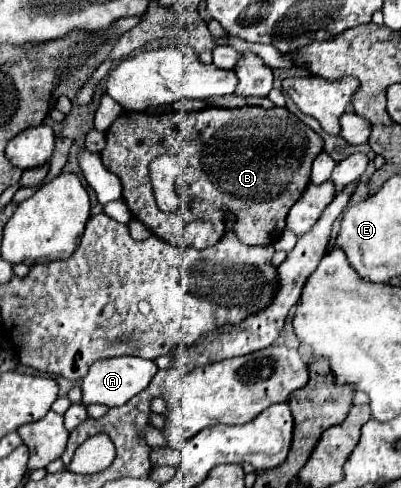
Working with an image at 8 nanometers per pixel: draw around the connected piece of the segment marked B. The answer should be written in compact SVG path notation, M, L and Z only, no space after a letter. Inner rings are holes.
M207 107L203 111L173 111L167 115L149 115L149 113L137 113L127 111L123 113L105 133L105 149L101 151L103 165L115 173L121 179L123 185L123 199L135 219L145 223L157 237L171 245L179 247L195 247L195 249L207 249L215 245L223 229L227 225L227 215L235 217L235 233L241 243L245 245L273 245L283 229L285 219L291 209L291 205L301 197L305 187L309 185L311 175L311 163L323 149L323 139L307 127L303 121L299 121L293 113L289 113L285 107L237 107L237 109L219 109L219 107ZM173 153L181 155L189 161L195 173L193 177L193 189L197 191L197 199L193 207L177 209L175 213L163 213L155 205L153 187L147 179L147 165L153 157Z

